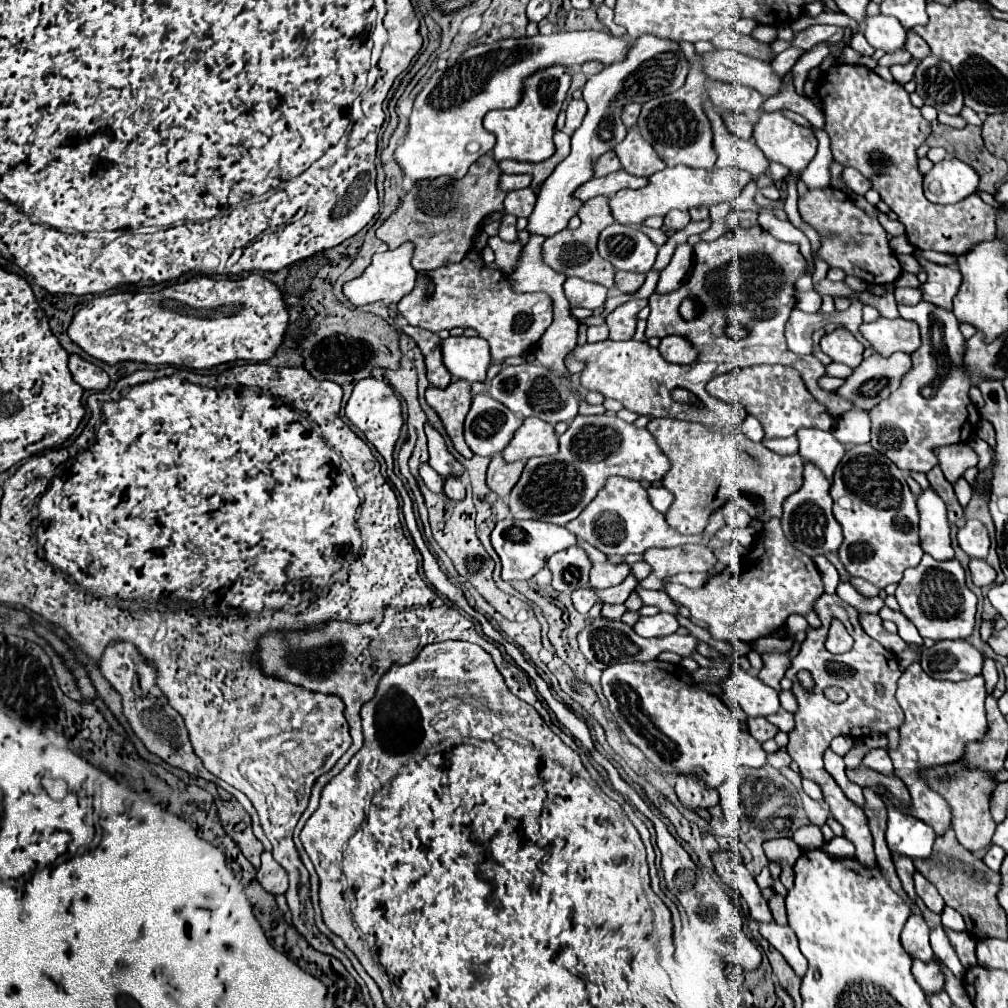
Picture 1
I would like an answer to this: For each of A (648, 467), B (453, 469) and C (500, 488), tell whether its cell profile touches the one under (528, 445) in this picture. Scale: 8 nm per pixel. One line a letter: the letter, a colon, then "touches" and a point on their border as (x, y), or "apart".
A: touches (546, 455)
B: apart
C: touches (511, 462)

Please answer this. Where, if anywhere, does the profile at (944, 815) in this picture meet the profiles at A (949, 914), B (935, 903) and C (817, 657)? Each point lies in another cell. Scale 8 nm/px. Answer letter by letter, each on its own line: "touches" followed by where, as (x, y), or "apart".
A: apart
B: apart
C: touches (898, 701)

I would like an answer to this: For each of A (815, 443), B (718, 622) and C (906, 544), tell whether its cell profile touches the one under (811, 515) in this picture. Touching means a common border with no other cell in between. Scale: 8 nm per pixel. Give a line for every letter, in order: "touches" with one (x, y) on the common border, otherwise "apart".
A: touches (819, 469)
B: touches (791, 542)
C: touches (834, 516)

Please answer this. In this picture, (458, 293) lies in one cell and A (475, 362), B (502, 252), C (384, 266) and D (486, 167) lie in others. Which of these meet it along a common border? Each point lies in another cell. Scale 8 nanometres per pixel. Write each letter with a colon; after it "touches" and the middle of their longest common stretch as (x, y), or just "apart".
A: touches (489, 346)
B: touches (501, 270)
C: touches (410, 291)
D: touches (443, 264)

